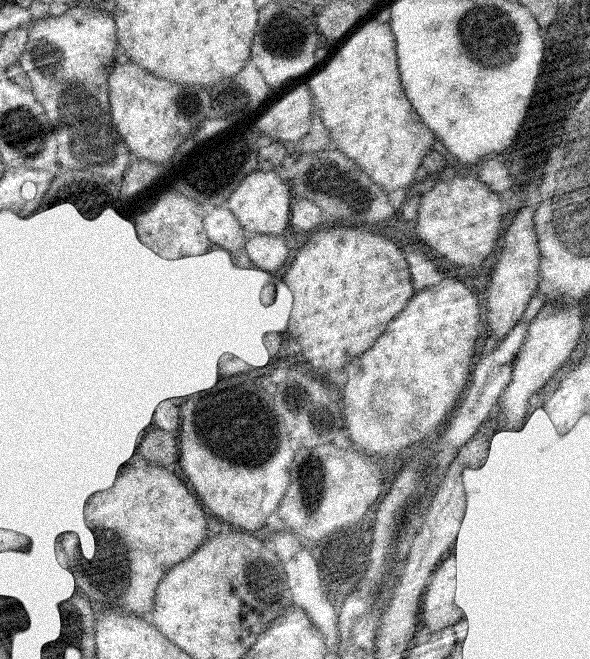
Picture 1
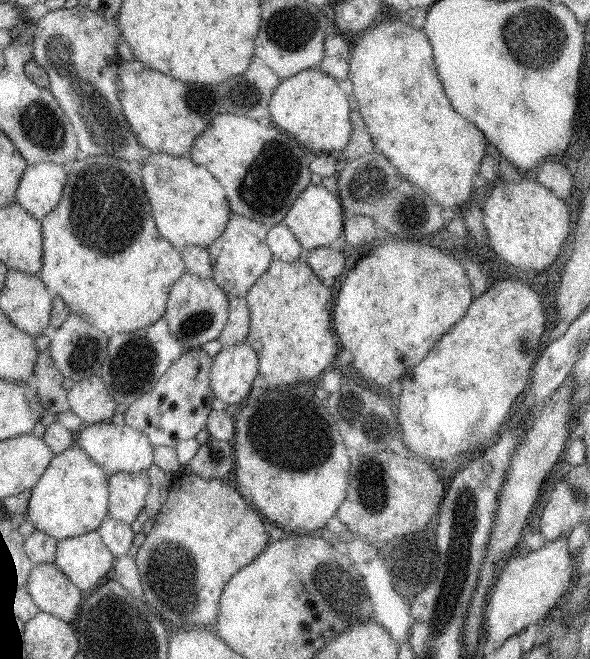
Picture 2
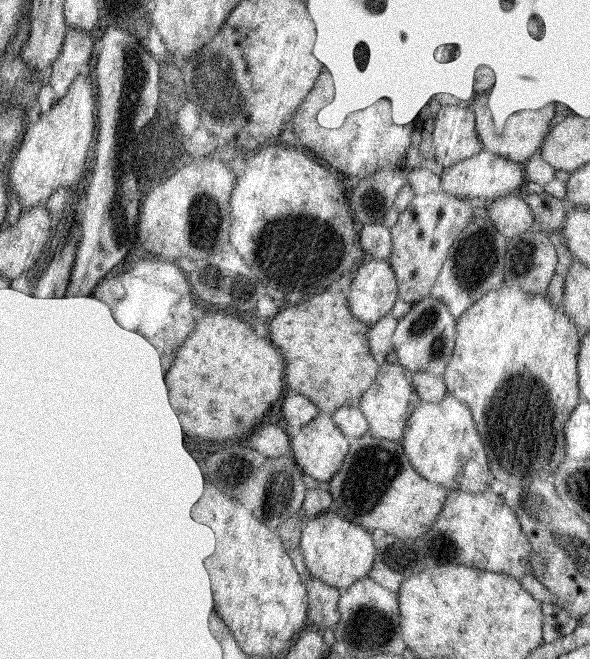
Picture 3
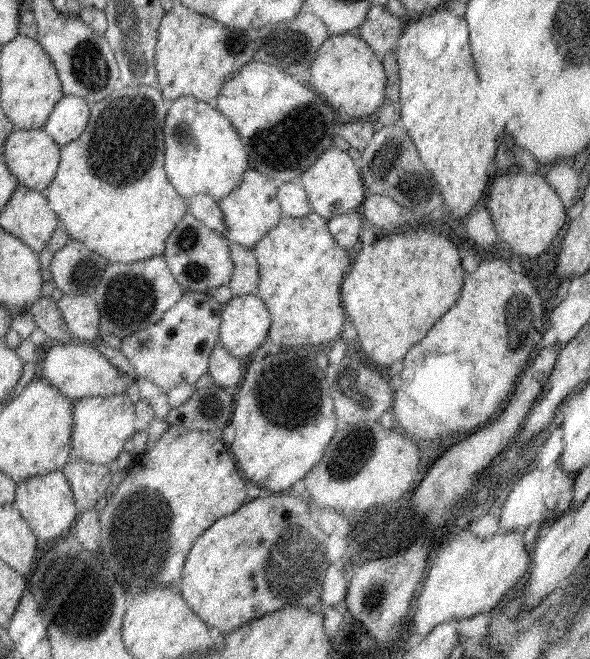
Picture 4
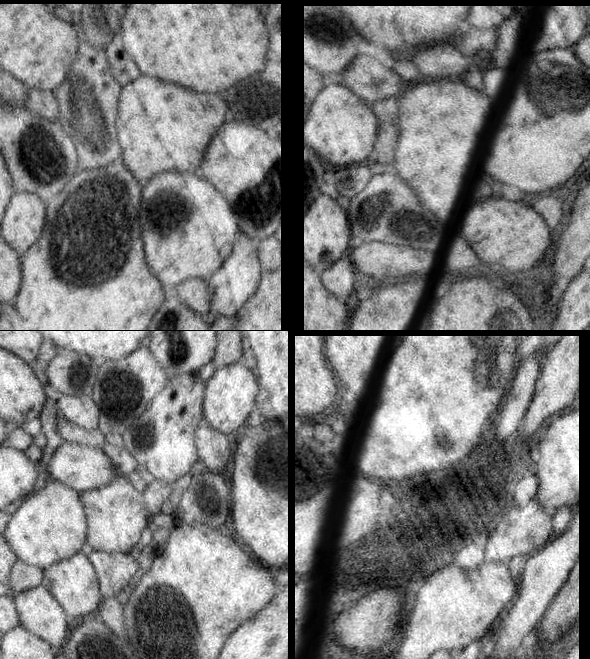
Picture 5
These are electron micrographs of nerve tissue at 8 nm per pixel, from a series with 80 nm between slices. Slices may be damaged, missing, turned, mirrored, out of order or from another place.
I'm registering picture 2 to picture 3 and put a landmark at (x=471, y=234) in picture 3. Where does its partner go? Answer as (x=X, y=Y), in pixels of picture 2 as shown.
(x=132, y=395)

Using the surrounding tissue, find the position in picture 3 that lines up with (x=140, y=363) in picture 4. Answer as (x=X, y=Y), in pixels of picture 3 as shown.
(x=447, y=203)

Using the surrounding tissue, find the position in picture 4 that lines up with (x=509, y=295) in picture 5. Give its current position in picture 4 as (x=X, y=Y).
(x=524, y=277)

